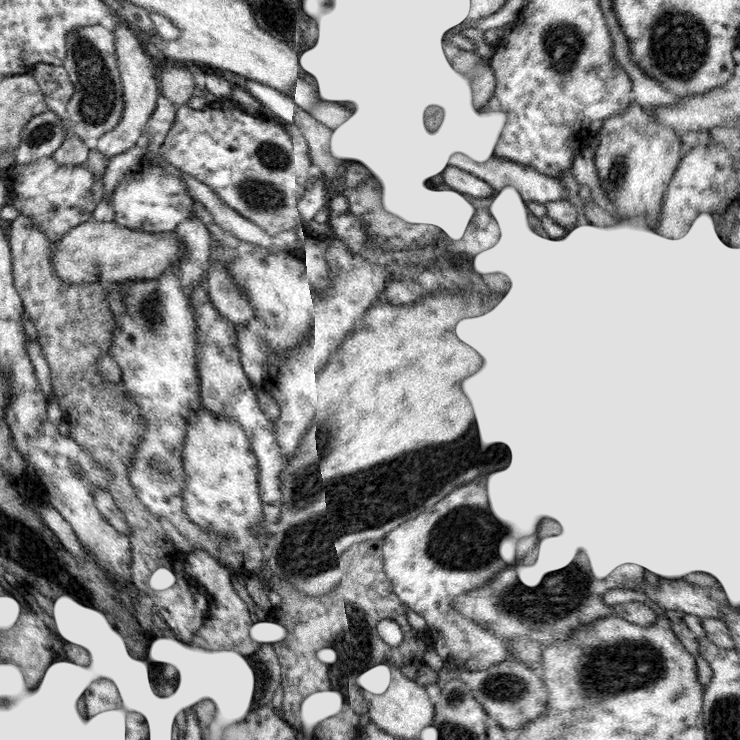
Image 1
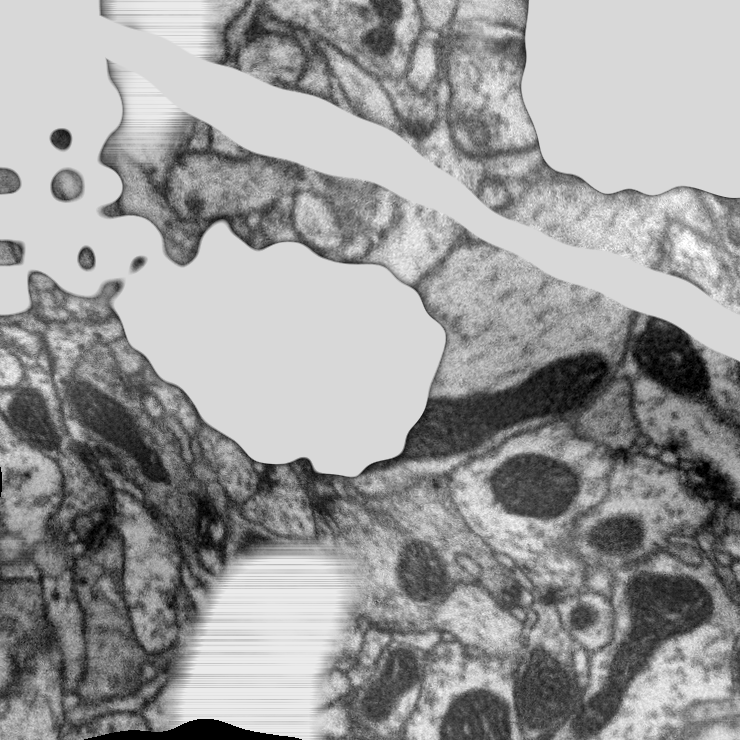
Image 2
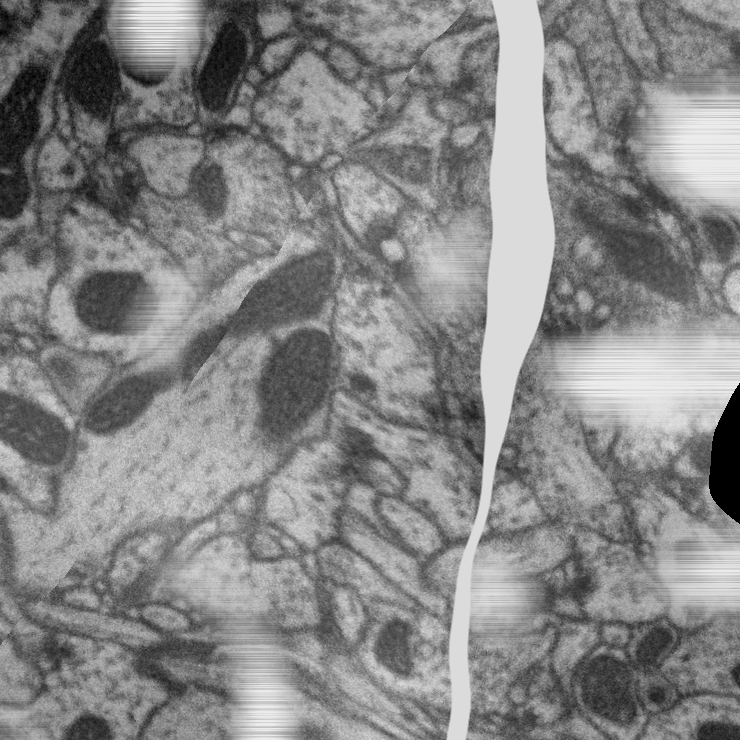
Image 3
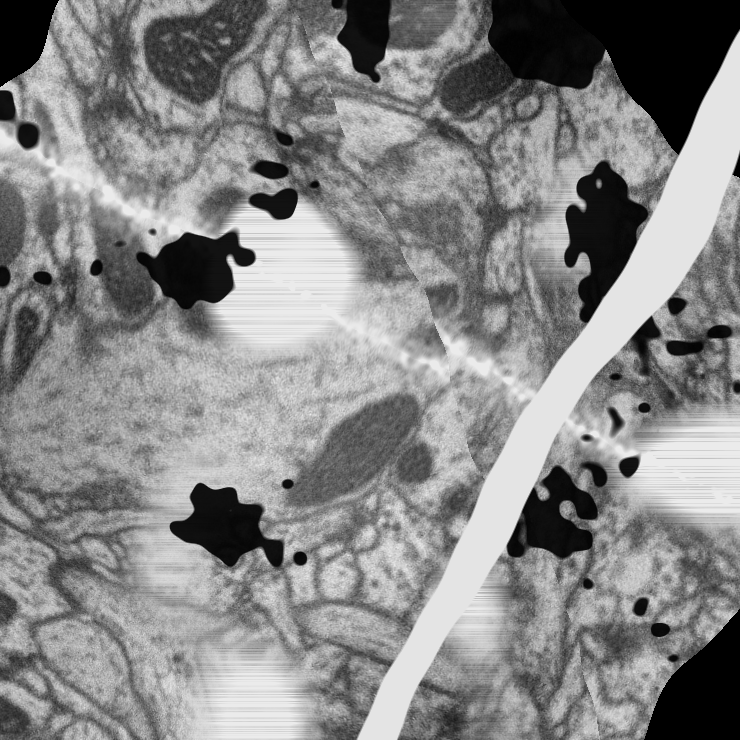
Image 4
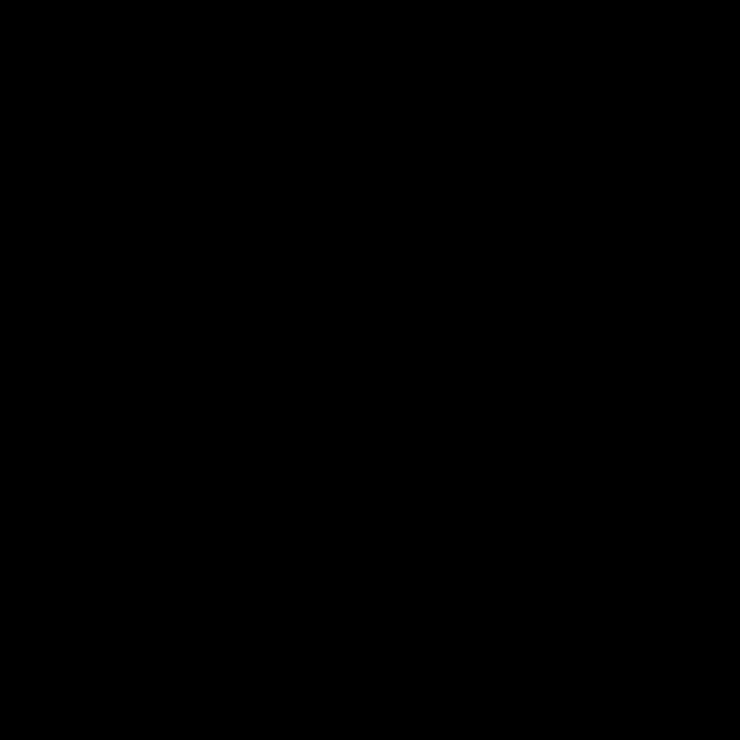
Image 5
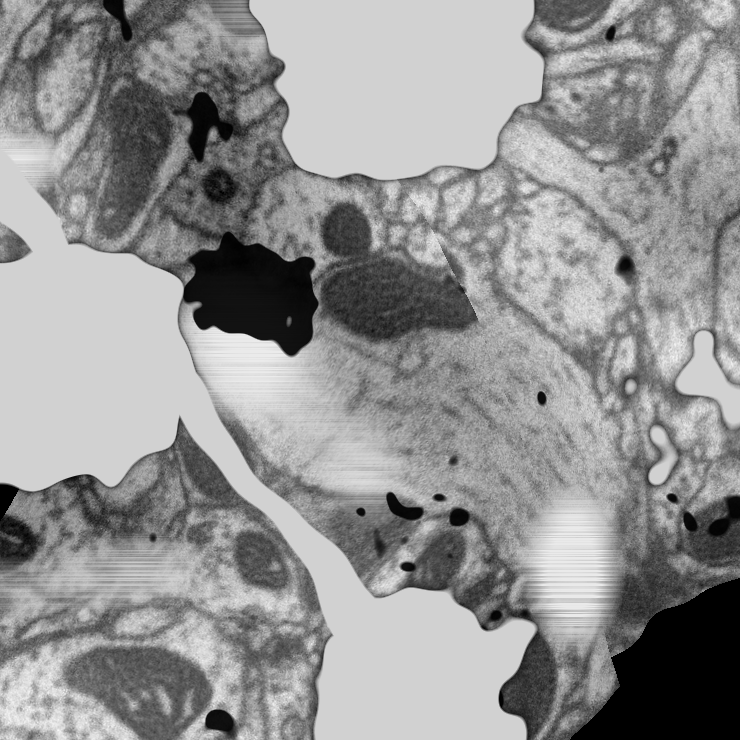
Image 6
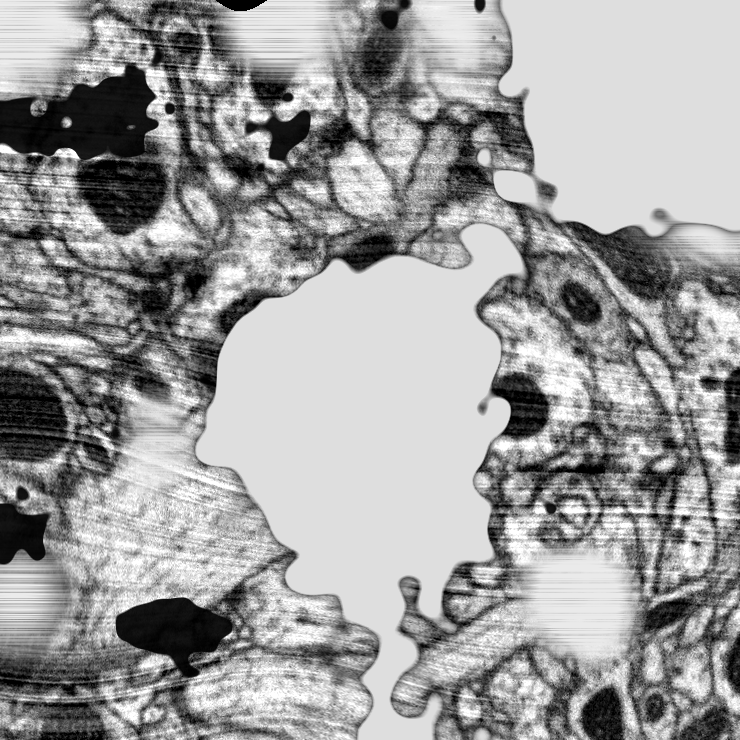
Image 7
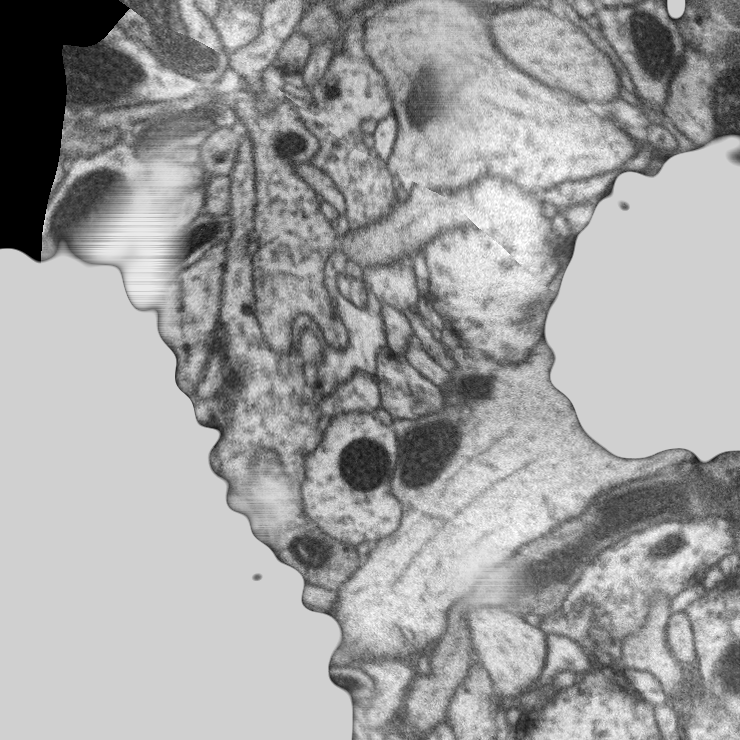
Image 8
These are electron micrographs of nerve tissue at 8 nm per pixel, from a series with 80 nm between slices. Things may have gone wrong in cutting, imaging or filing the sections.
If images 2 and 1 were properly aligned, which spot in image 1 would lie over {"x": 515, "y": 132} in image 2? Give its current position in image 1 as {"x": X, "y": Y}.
{"x": 419, "y": 242}

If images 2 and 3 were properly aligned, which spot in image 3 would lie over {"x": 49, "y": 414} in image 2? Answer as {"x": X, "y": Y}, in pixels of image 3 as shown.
{"x": 701, "y": 241}

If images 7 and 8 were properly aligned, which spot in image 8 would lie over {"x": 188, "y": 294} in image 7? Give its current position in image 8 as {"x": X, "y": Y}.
{"x": 705, "y": 565}

